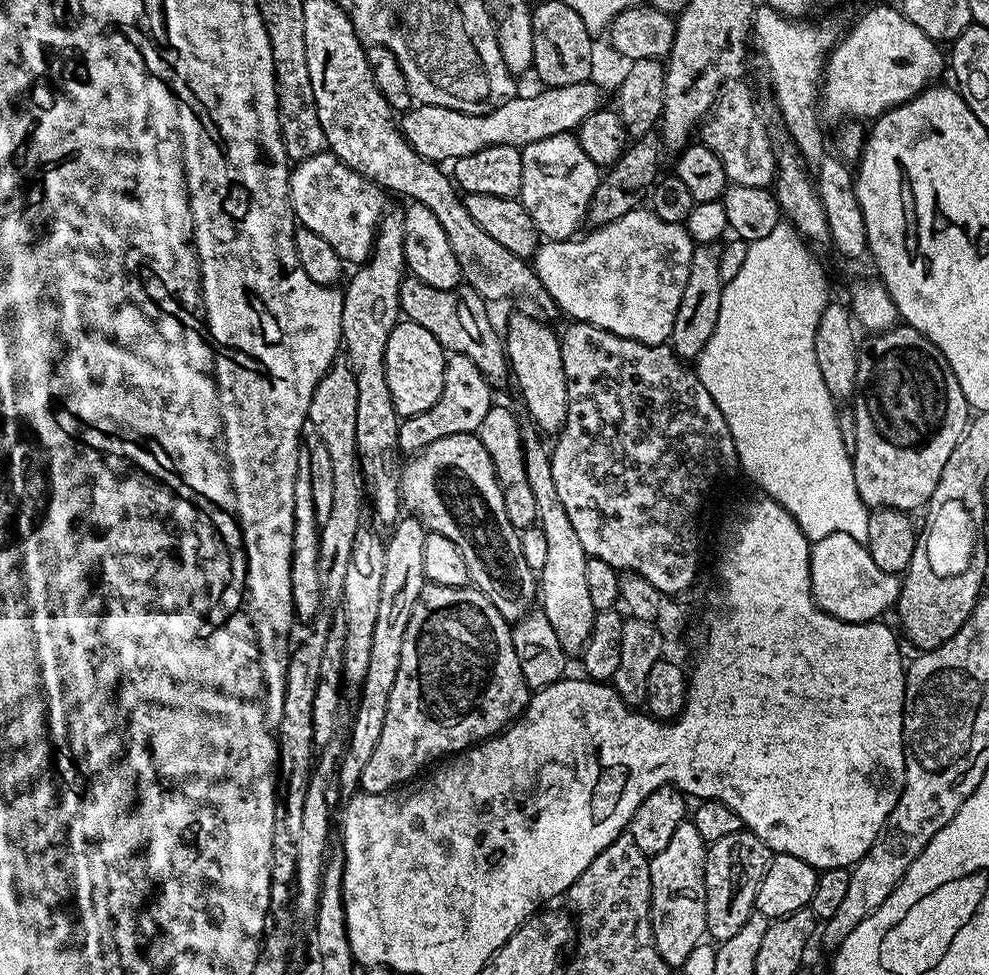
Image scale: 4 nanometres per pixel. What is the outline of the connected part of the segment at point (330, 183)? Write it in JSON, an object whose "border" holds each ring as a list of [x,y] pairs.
{"border":[[[326,151],[322,154],[314,154],[314,158],[306,158],[299,161],[291,169],[288,177],[288,193],[292,203],[292,213],[303,227],[314,230],[314,234],[326,238],[334,250],[349,265],[359,266],[372,254],[372,239],[376,236],[376,227],[380,224],[380,218],[386,211],[384,205],[385,189],[379,188],[373,180],[367,180],[362,174],[358,174],[350,166],[346,166],[333,152]]]}

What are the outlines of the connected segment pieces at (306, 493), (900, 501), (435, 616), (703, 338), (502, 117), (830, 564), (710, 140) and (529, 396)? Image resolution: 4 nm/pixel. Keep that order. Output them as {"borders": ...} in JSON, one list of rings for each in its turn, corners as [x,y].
{"borders":[[[[301,451],[298,458],[298,474],[294,484],[294,542],[290,554],[290,592],[294,616],[304,626],[311,625],[325,607],[322,577],[318,574],[320,546],[320,523],[318,514],[314,511],[314,497],[310,482],[310,454]]],[[[893,326],[887,328],[885,332],[877,332],[867,337],[869,340],[863,341],[858,352],[858,370],[856,371],[856,391],[854,393],[854,403],[851,405],[855,419],[855,445],[851,454],[852,469],[854,470],[854,482],[858,486],[858,494],[862,502],[868,509],[874,508],[903,508],[913,510],[919,506],[927,505],[928,500],[934,494],[934,486],[938,486],[938,478],[942,478],[942,469],[946,466],[946,458],[954,451],[954,446],[962,438],[964,429],[967,428],[970,419],[970,409],[966,398],[962,394],[962,386],[958,386],[958,378],[954,378],[954,370],[946,362],[942,350],[934,346],[918,330],[907,326]]],[[[425,583],[414,614],[410,614],[410,626],[406,626],[402,662],[398,662],[398,678],[394,678],[394,690],[390,690],[386,722],[374,755],[362,770],[360,788],[365,792],[391,792],[407,785],[429,766],[503,732],[528,707],[529,699],[530,689],[518,666],[512,629],[509,621],[498,614],[494,602],[475,586],[455,588]]],[[[697,243],[690,258],[690,275],[686,277],[686,290],[682,290],[682,302],[678,302],[678,314],[674,318],[674,330],[670,347],[681,360],[692,362],[710,342],[714,326],[718,326],[718,310],[722,310],[724,281],[719,274],[720,248],[715,243]]],[[[589,82],[561,88],[545,87],[540,90],[544,92],[536,92],[533,96],[517,94],[484,116],[450,110],[446,106],[416,104],[399,117],[398,123],[412,149],[433,162],[454,162],[466,154],[499,144],[522,149],[539,139],[579,129],[581,122],[601,107],[600,92],[594,85]]],[[[828,534],[811,547],[811,590],[819,608],[851,624],[871,623],[889,611],[900,597],[901,579],[879,569],[867,545],[850,534]]],[[[743,79],[732,80],[720,89],[711,112],[699,125],[698,140],[718,154],[718,162],[722,162],[722,170],[726,170],[733,185],[768,188],[776,178],[774,140],[770,132],[768,136],[768,128],[756,109],[756,100],[744,83]]],[[[520,310],[508,320],[508,333],[503,333],[504,349],[508,351],[508,366],[514,377],[514,384],[520,387],[520,396],[524,399],[524,408],[533,425],[541,433],[559,433],[566,422],[568,405],[568,383],[562,366],[560,336],[552,333],[543,319]]]]}

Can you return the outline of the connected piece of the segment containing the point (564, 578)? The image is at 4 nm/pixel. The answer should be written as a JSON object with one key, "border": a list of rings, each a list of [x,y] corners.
{"border":[[[532,426],[521,427],[520,437],[524,447],[526,480],[530,482],[530,492],[534,494],[536,503],[536,519],[539,528],[546,534],[546,566],[542,566],[538,573],[542,611],[546,618],[550,618],[550,626],[554,626],[554,634],[558,634],[558,642],[562,642],[565,654],[579,657],[583,653],[584,643],[590,638],[596,617],[594,602],[590,602],[590,582],[586,582],[586,562],[590,557],[558,498],[558,489],[554,487],[552,457],[549,445],[544,445],[545,437]]]}

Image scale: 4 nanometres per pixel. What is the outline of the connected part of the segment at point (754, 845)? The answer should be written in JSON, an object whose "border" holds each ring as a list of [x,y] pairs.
{"border":[[[747,830],[726,834],[726,838],[718,838],[718,842],[708,845],[704,889],[707,935],[713,936],[711,937],[713,941],[723,942],[734,938],[734,934],[738,934],[738,930],[746,926],[756,906],[758,886],[773,855],[772,849],[762,842],[762,838]]]}

